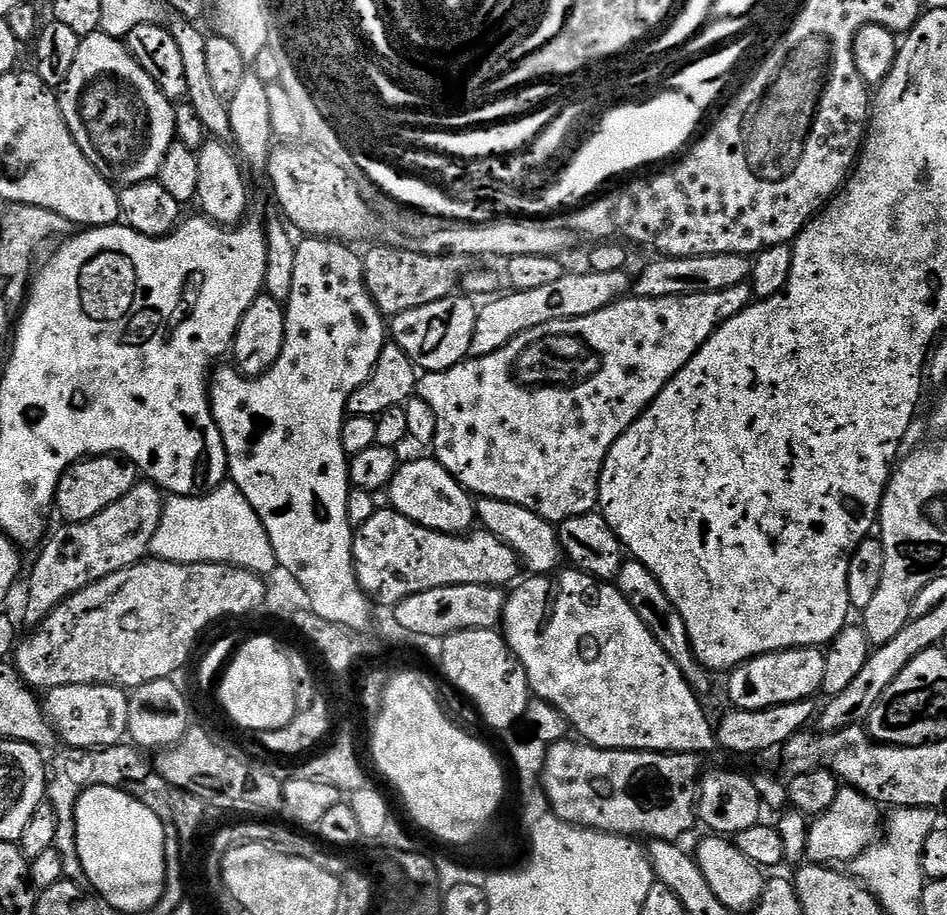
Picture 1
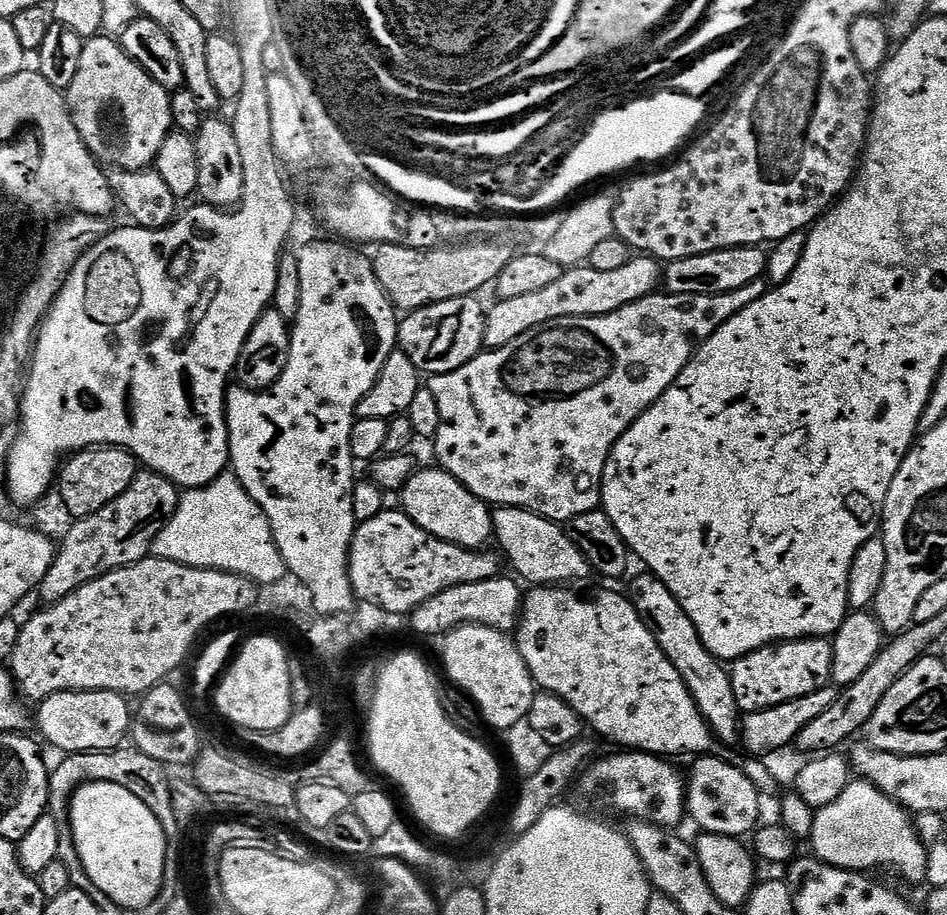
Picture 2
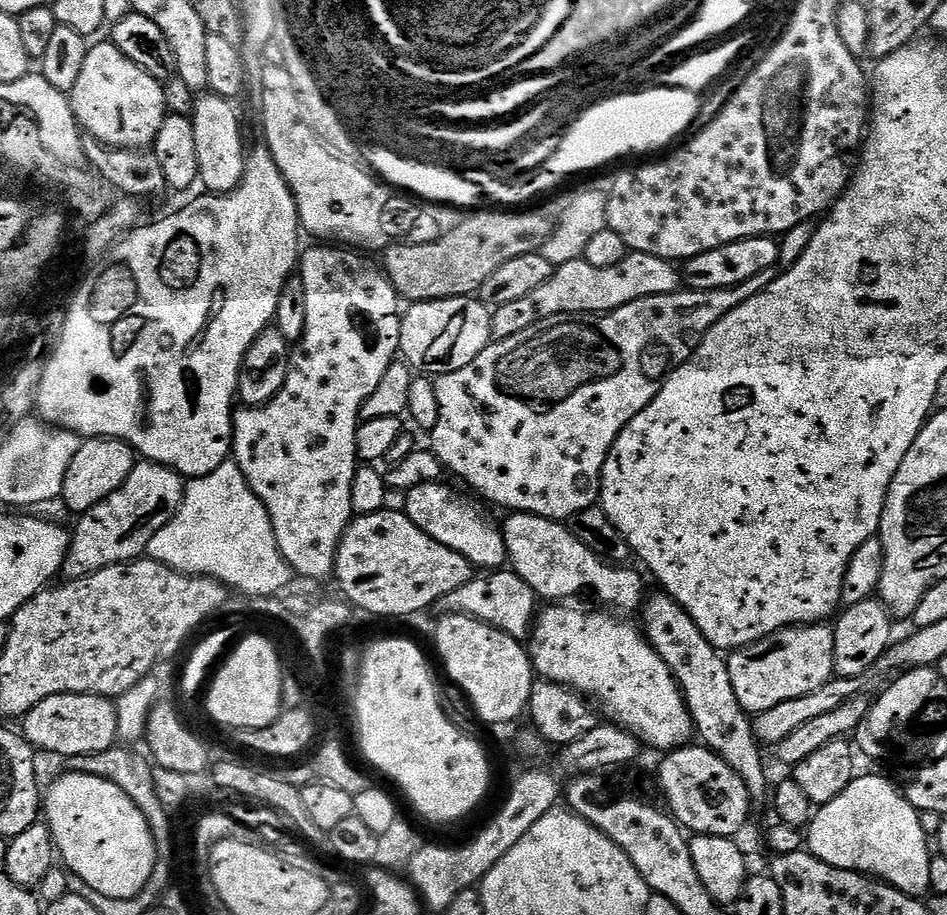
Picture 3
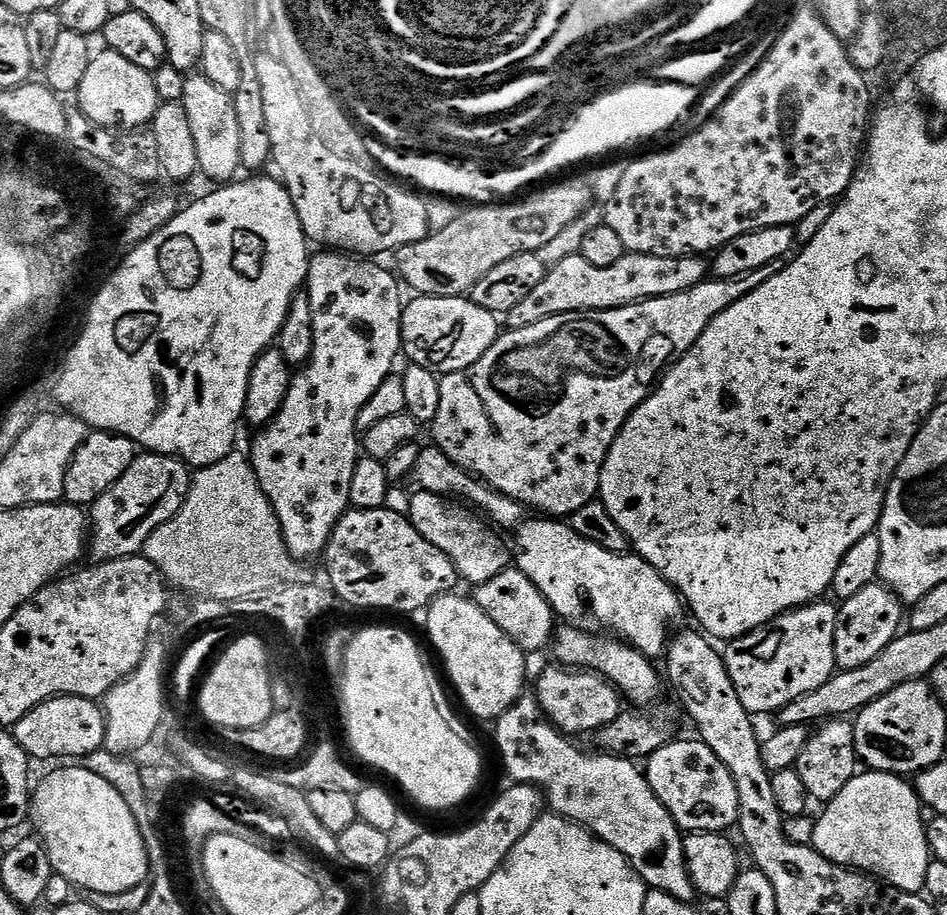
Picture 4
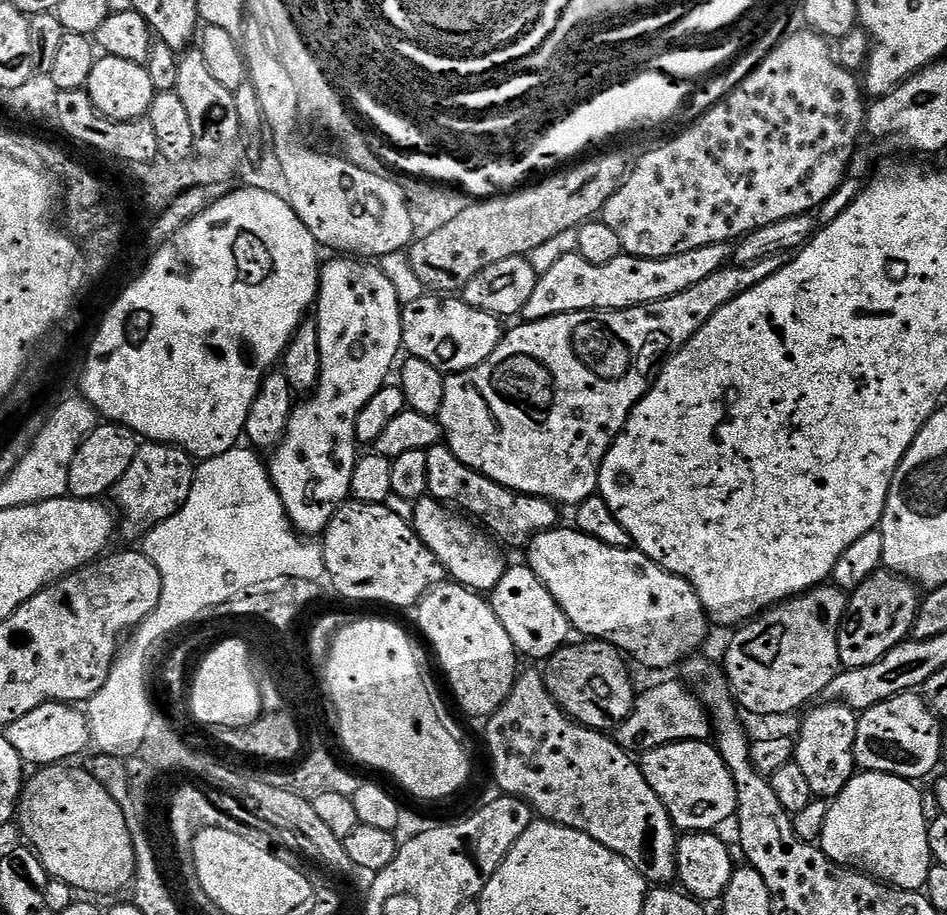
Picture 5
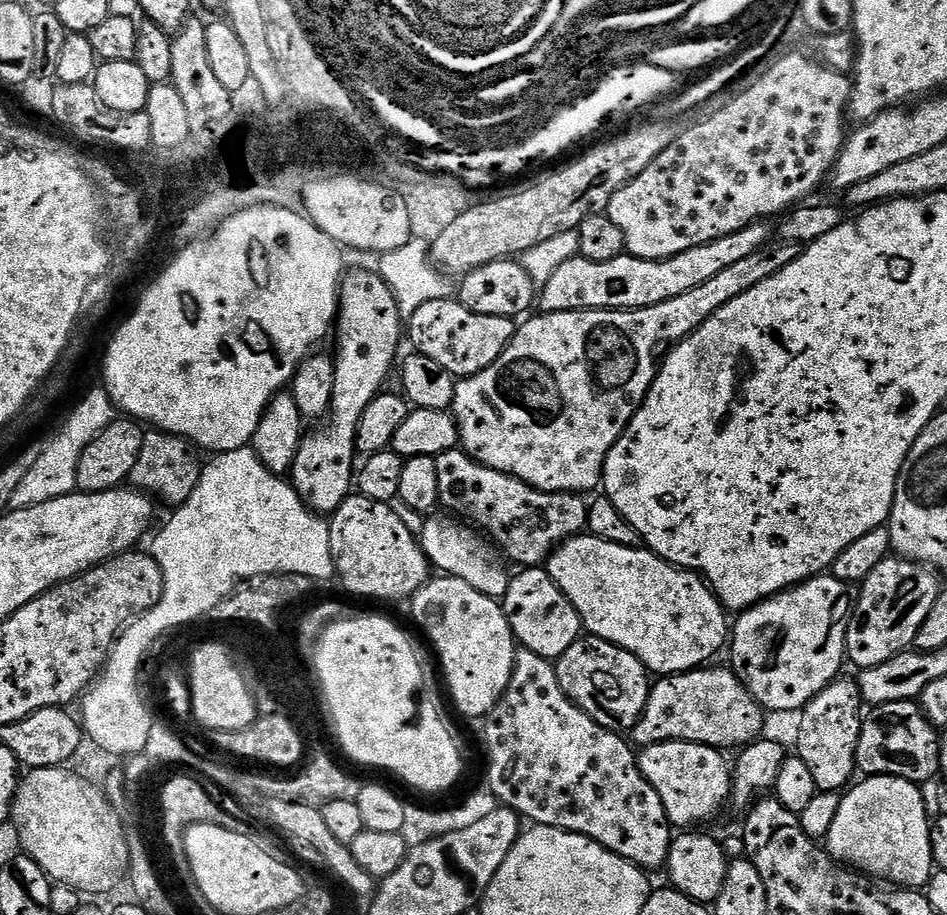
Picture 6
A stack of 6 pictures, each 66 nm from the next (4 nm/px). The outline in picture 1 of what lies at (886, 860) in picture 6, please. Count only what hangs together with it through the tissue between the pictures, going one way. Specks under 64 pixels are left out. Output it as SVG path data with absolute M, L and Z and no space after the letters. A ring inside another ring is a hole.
M841 787L838 798L834 798L834 806L811 821L807 859L821 866L844 866L856 860L871 844L877 843L882 832L880 812L877 804L868 796L862 795L857 788Z

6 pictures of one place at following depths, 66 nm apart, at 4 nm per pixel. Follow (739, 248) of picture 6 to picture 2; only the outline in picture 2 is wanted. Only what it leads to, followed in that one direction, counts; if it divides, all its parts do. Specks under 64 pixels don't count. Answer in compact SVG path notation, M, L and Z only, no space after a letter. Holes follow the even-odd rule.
M633 255L626 266L618 270L594 270L587 266L573 266L561 271L558 282L537 290L534 294L521 294L518 298L496 300L484 317L484 348L501 348L527 332L535 332L543 324L558 318L601 316L622 306L630 306L642 298L653 295L662 284L662 264L652 256Z

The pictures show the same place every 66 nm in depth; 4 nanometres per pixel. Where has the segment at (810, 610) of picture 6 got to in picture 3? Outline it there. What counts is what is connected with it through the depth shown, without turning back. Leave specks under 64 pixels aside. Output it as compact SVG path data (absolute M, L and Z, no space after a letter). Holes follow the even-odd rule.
M824 622L783 628L750 646L735 649L727 661L734 694L738 694L738 702L745 712L774 710L774 706L790 702L790 698L814 694L818 686L826 686L826 682L833 679L834 634Z

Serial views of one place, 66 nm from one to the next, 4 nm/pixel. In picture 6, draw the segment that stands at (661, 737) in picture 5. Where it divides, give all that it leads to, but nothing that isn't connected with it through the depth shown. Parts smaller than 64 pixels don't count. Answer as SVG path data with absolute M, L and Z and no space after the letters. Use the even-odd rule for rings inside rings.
M705 666L691 672L679 672L676 676L659 677L651 685L642 718L638 718L638 722L631 730L631 743L645 749L658 742L681 740L691 744L705 744L721 750L729 750L728 748L736 750L757 739L763 733L760 731L763 730L766 719L764 709L746 690L746 686L742 686L742 682L732 673L731 667L711 668Z

